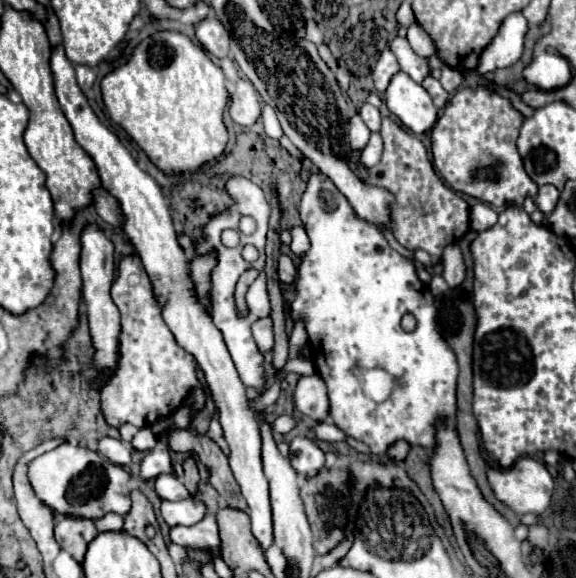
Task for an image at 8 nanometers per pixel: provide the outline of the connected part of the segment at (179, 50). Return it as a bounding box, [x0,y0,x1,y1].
[101,31,229,173]

